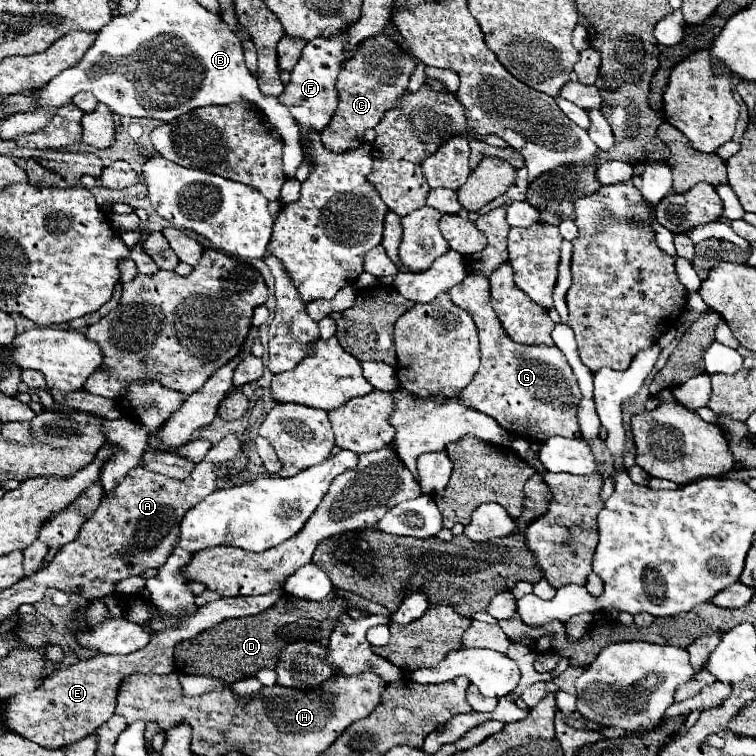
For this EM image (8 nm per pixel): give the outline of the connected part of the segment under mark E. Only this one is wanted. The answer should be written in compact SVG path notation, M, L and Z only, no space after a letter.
M270 591L266 595L256 595L256 597L220 597L218 601L196 607L196 611L190 615L184 613L180 617L182 623L178 627L168 627L152 633L150 643L134 653L98 655L70 667L62 665L44 679L42 687L38 687L36 691L36 697L14 695L10 703L4 703L6 719L10 719L10 729L48 749L58 749L68 743L74 743L94 733L102 723L106 723L114 715L118 689L126 677L130 677L132 673L156 673L156 675L172 673L174 671L172 655L174 655L176 643L184 639L194 639L200 631L210 629L220 621L232 619L232 617L258 615L268 607L272 607L280 599L280 595L282 591Z

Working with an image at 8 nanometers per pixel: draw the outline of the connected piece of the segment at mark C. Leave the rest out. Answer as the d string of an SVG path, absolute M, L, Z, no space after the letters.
M374 35L362 41L338 77L338 111L334 113L334 119L326 131L320 133L322 145L336 153L358 149L364 143L364 131L376 127L384 111L394 107L398 95L408 89L408 79L414 67L416 61L412 55L402 51L388 35Z

